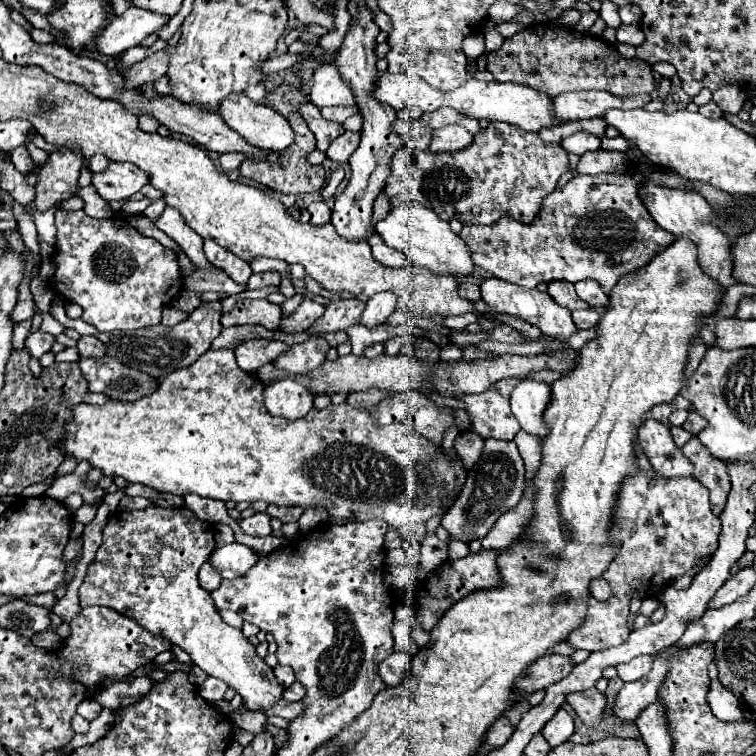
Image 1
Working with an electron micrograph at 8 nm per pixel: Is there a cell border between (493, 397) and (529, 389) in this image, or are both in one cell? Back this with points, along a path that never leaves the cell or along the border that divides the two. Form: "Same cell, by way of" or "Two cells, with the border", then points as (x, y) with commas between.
Two cells, with the border (521, 379), (521, 382), (518, 382), (518, 385), (514, 388), (514, 391), (510, 396), (512, 412), (514, 416), (518, 419), (521, 429)

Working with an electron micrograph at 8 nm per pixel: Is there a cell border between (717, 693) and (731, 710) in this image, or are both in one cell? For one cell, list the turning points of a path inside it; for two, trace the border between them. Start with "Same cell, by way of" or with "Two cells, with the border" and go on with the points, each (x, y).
Same cell, by way of (722, 703)

